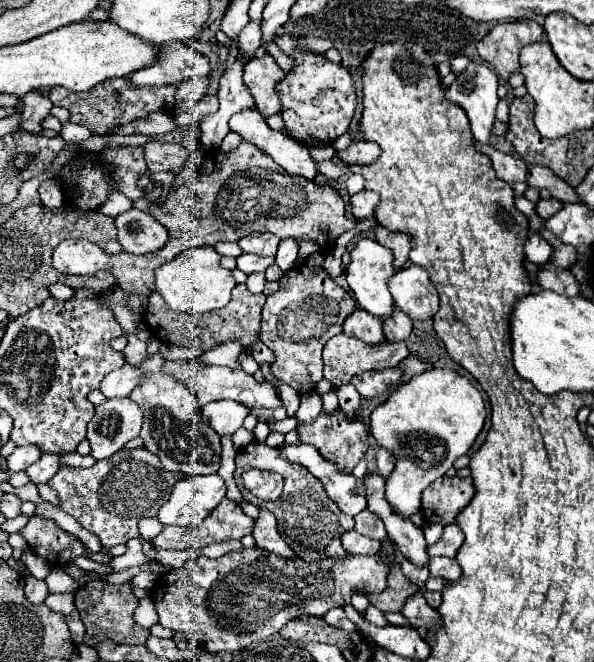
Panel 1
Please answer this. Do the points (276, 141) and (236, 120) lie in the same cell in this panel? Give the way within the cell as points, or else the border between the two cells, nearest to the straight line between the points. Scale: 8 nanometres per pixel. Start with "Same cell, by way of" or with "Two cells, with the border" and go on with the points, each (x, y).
Same cell, by way of (257, 131)

